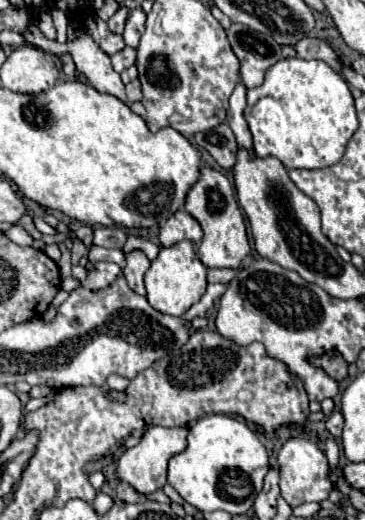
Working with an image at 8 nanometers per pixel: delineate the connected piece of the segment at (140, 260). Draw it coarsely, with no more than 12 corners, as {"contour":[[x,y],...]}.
{"contour":[[142,251],[126,253],[122,273],[128,287],[146,295],[144,273],[150,261]]}

